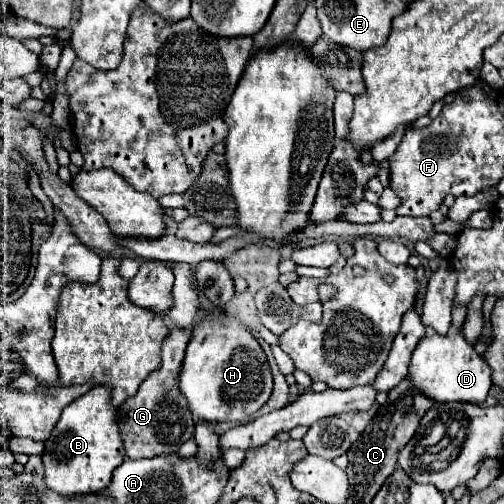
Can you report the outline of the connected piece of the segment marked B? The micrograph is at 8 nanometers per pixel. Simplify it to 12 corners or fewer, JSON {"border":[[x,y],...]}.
{"border":[[111,388],[63,410],[45,442],[45,482],[97,494],[123,460]]}

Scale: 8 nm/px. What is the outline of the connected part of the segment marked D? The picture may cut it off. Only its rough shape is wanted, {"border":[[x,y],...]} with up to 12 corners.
{"border":[[425,328],[409,378],[435,402],[483,402],[491,368],[463,330]]}

